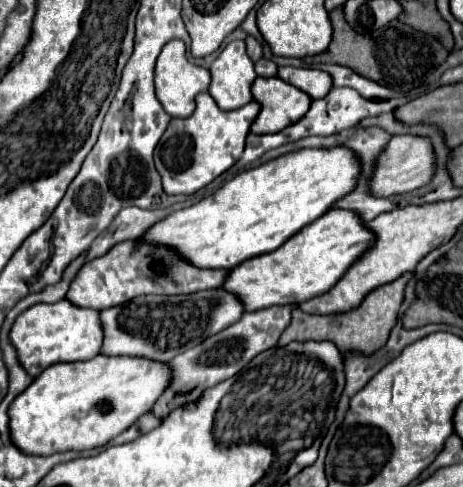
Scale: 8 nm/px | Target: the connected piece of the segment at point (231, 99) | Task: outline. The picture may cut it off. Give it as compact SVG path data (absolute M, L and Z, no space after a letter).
M230 41L210 67L212 83L208 93L220 109L232 111L250 103L252 83L256 81L254 63L246 53L244 41Z

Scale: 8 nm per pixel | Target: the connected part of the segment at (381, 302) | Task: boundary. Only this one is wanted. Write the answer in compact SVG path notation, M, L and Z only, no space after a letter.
M404 273L402 277L390 281L382 287L376 287L352 311L344 311L344 313L336 313L336 315L310 315L310 313L304 313L296 307L292 311L292 323L282 333L278 345L284 347L290 341L308 341L308 339L324 341L324 339L328 339L328 341L334 341L342 353L346 349L354 349L354 351L362 351L362 353L378 351L388 341L390 331L398 321L398 311L404 301L404 289L412 277L414 277L414 273Z

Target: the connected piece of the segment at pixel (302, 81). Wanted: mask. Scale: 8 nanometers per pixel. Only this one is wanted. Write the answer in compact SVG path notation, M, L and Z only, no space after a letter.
M280 67L278 77L286 83L302 89L312 99L320 99L328 95L332 89L332 77L320 69L296 69L296 67Z

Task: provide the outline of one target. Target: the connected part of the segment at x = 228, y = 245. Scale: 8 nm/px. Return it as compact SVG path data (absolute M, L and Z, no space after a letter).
M298 149L256 169L248 169L200 203L174 211L142 237L172 245L182 257L204 269L234 269L238 263L276 251L308 223L322 217L336 201L354 191L360 159L352 149Z

